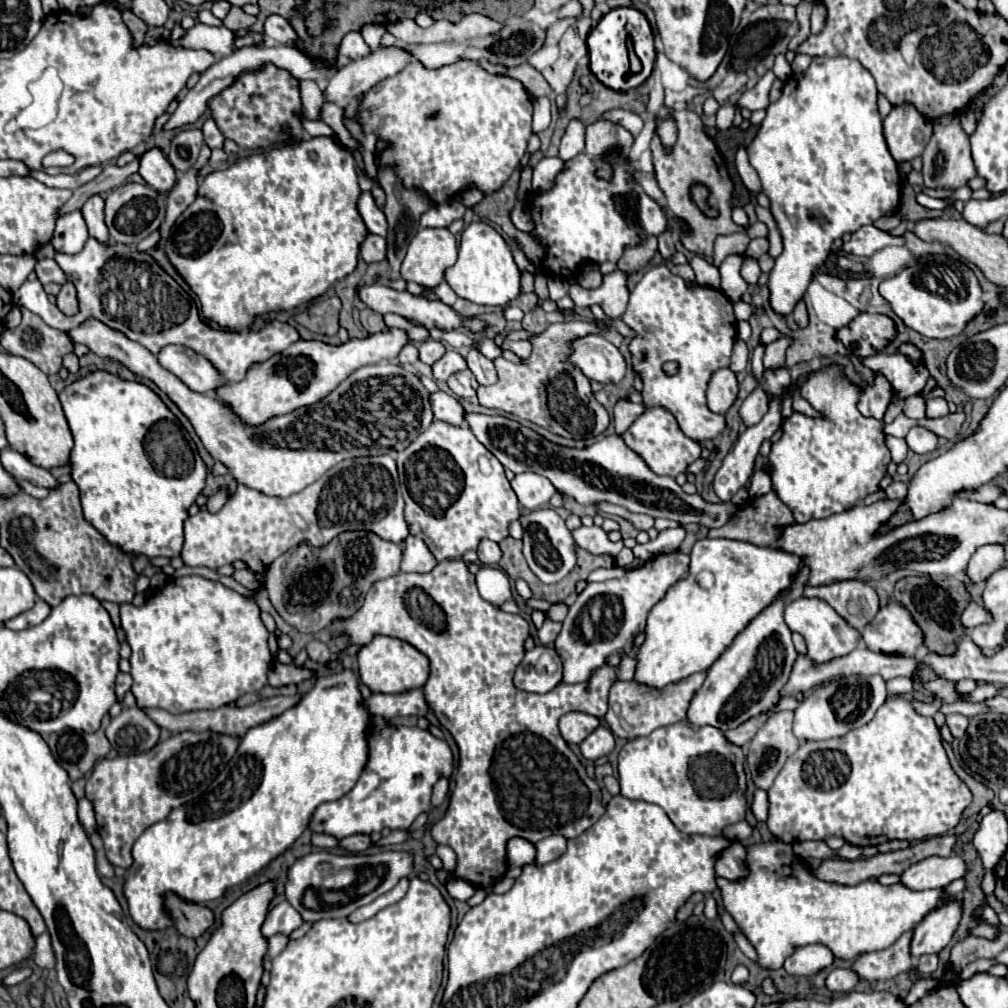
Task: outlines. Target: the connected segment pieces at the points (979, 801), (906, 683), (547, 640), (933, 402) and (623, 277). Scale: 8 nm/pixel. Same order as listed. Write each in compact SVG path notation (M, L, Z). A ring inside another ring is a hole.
M942 738L941 740L947 756L949 757L951 766L955 767L955 771L959 773L959 777L961 777L961 779L969 785L969 789L973 791L973 803L963 811L963 819L971 819L971 817L975 817L985 805L991 805L991 801L993 801L993 791L991 791L987 785L983 785L981 781L975 781L975 779L963 769L961 763L958 762L950 744L945 742Z
M895 677L895 679L887 681L887 691L889 691L889 695L907 695L913 691L911 679L909 677Z
M545 619L543 627L539 629L539 641L541 641L543 645L551 645L551 643L557 639L559 631L561 631L561 623L559 623L559 621Z
M927 399L927 417L945 417L949 413L945 399Z
M615 269L613 273L603 277L603 285L597 289L583 289L581 285L573 285L569 295L579 307L591 307L601 305L607 317L621 317L623 309L629 301L629 289L627 289L629 275L621 269Z

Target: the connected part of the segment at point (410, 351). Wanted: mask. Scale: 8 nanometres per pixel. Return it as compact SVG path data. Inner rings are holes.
M413 343L405 345L405 347L401 349L401 353L399 353L399 361L401 361L403 365L411 365L411 363L415 363L417 359L419 359L419 353L417 353L417 347L415 347Z

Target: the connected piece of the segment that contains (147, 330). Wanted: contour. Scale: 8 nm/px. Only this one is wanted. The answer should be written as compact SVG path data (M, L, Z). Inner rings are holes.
M89 237L81 253L57 253L55 261L65 271L65 275L75 281L79 313L65 315L55 305L35 305L37 297L25 297L25 289L17 291L17 301L59 331L71 331L87 319L97 319L107 327L123 333L131 341L141 343L153 355L157 355L165 345L189 347L195 353L207 357L231 383L243 381L253 365L265 363L301 339L295 327L277 319L265 323L265 327L259 331L213 329L201 319L193 297L183 291L181 285L169 273L165 273L165 269L149 253L141 253L125 243L101 243L95 237Z

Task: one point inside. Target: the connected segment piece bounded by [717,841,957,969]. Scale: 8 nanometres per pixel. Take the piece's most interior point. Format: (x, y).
(780, 905)

